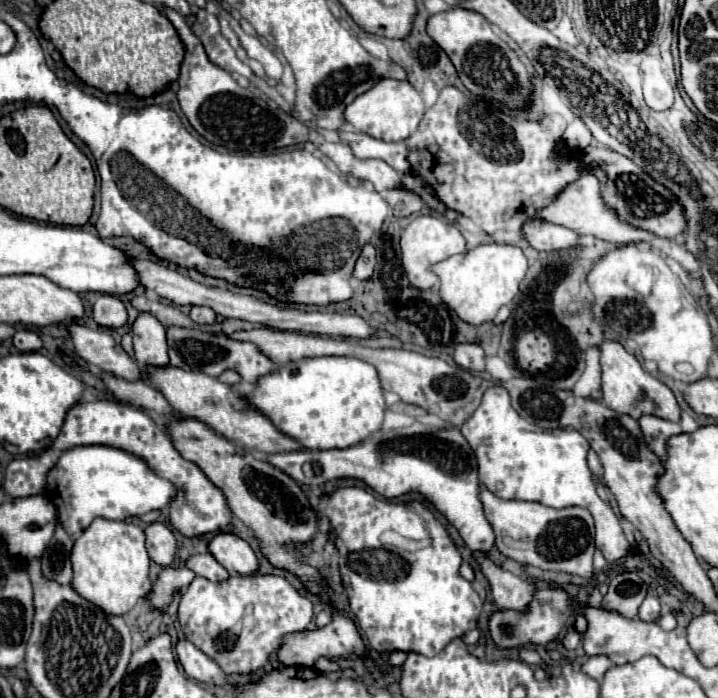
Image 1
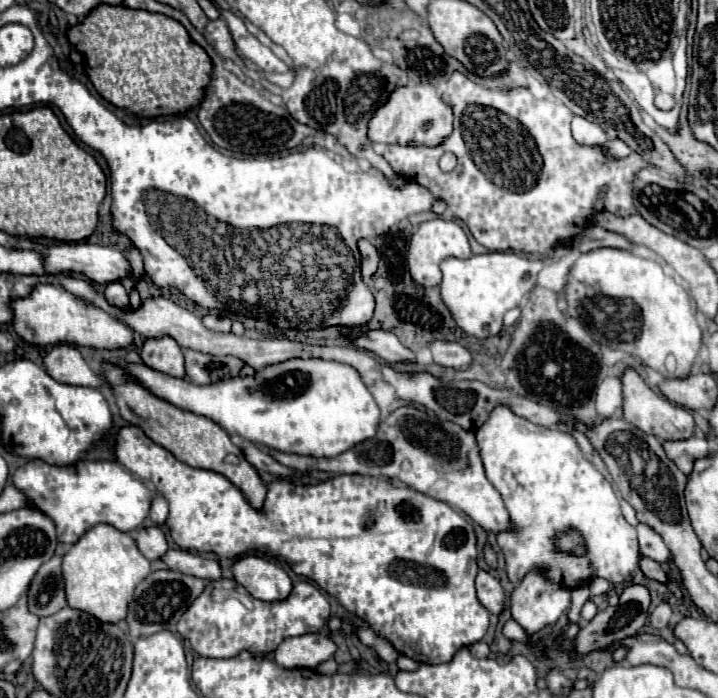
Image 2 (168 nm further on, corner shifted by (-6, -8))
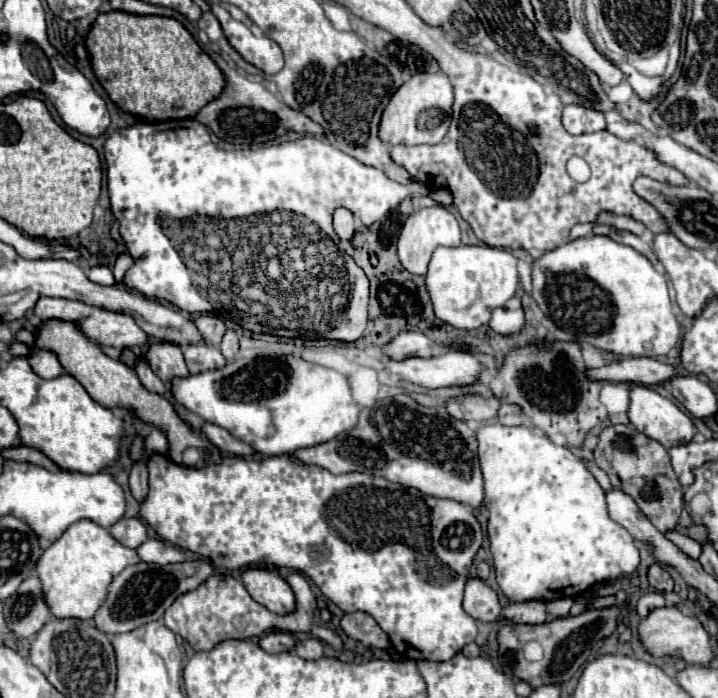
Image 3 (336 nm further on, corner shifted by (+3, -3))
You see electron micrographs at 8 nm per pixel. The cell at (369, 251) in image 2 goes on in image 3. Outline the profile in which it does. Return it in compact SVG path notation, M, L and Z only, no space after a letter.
M338 207L334 211L334 231L340 231L340 239L342 241L350 241L352 239L352 233L354 233L354 217L348 209L344 207Z

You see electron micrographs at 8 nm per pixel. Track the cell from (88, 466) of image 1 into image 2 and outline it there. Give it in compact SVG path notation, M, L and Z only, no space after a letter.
M29 460L13 474L13 484L29 494L31 504L47 514L57 526L57 538L75 544L89 528L99 522L111 524L121 532L139 528L149 516L155 492L135 478L115 460L81 460L69 466L53 466L41 460Z

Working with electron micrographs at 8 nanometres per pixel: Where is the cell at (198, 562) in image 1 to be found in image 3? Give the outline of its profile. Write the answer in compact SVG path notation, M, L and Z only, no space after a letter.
M148 539L144 541L138 549L136 549L138 557L144 561L144 563L156 563L156 565L168 565L168 563L180 563L184 561L184 553L182 549L166 543L166 541L160 541L160 539Z

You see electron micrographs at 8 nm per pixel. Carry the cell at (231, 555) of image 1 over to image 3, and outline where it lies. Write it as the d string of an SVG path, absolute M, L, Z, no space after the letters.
M250 569L242 575L242 583L254 601L276 615L286 615L296 609L296 597L290 585L274 571Z

